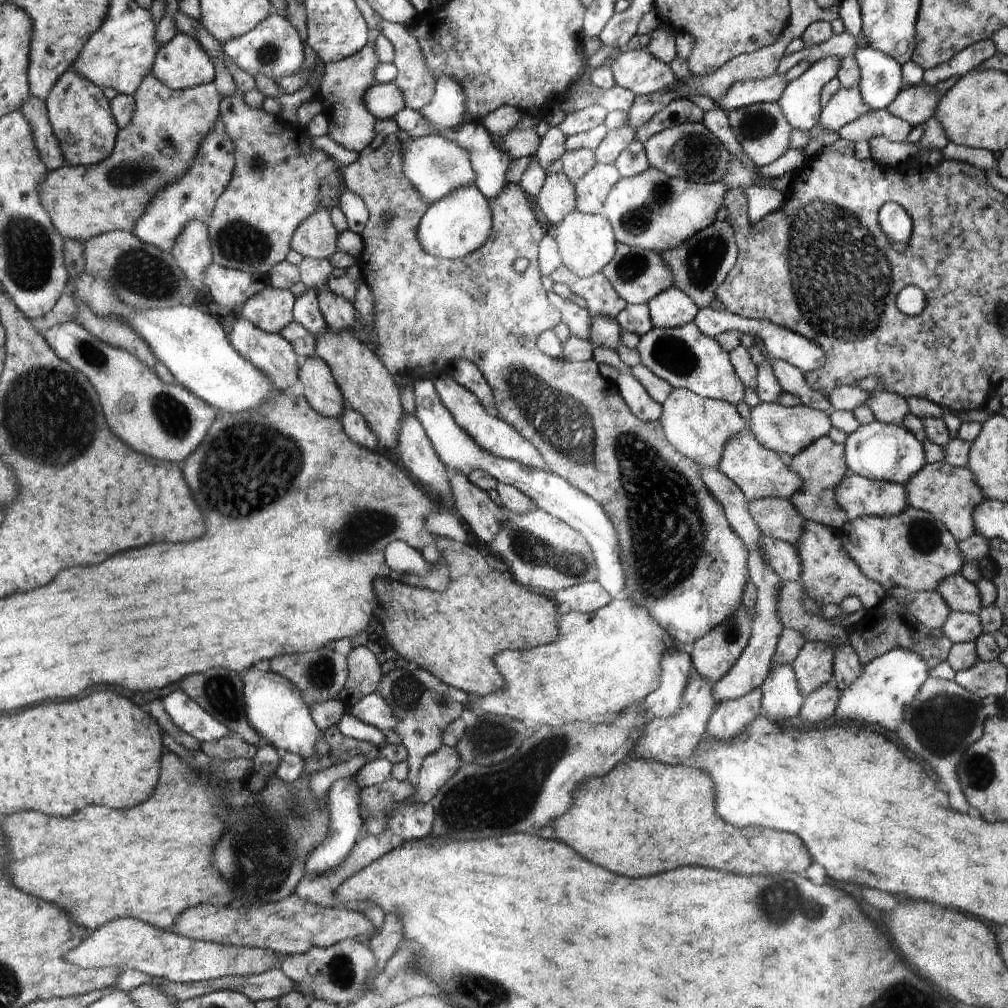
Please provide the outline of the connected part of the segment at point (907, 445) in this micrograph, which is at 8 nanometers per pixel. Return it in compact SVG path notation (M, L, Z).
M873 420L860 424L859 428L848 435L846 446L846 465L852 473L871 480L906 484L918 470L926 466L924 444L904 426L888 425Z

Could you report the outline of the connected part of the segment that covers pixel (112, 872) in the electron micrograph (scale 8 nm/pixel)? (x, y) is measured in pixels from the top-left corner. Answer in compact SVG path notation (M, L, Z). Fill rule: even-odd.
M331 726L323 733L329 746L329 755L320 756L316 753L314 757L304 760L303 773L292 782L281 780L276 768L276 771L267 776L268 779L263 782L259 791L247 788L249 775L234 784L213 784L204 773L191 769L179 755L168 750L162 758L162 772L159 774L160 784L156 786L156 794L152 794L152 798L144 802L144 806L136 806L130 810L86 806L80 814L70 816L68 822L66 818L46 816L40 812L20 812L10 816L6 822L1 820L14 856L12 880L16 888L24 890L26 894L36 894L38 898L64 906L88 930L96 930L110 920L128 916L146 921L160 929L172 930L182 914L195 906L209 904L226 907L235 900L235 890L233 884L220 875L213 865L212 852L229 822L225 809L227 804L232 809L259 806L266 815L275 819L278 826L284 828L282 834L286 834L290 840L296 842L296 846L300 846L298 854L304 854L306 860L310 852L324 842L328 830L331 830L329 796L326 794L321 800L314 798L308 787L310 776L358 755L365 756L367 761L378 759L378 748L374 744L347 737L337 726Z

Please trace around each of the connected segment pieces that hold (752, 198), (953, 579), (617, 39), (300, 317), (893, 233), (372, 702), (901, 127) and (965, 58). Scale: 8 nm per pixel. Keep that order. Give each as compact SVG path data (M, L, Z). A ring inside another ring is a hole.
M754 184L745 189L748 198L748 217L751 224L763 220L770 212L782 208L784 199L776 188Z
M961 573L944 578L937 592L944 598L951 611L979 614L984 604L974 582L968 582Z
M625 11L613 15L598 37L603 47L625 50L628 42L637 35L640 18L642 16L630 16Z
M307 288L299 297L295 302L295 320L315 336L327 332L329 327L319 308L318 292Z
M886 202L878 214L878 224L885 236L896 244L912 242L912 218L900 204Z
M378 691L367 694L358 704L348 708L346 713L359 718L370 726L375 726L382 732L393 729L397 725L394 712Z
M870 110L868 114L860 116L857 120L842 126L838 130L840 139L856 143L858 140L870 141L874 136L882 136L889 142L904 143L912 133L913 127L901 120L898 116L892 116L888 110Z
M992 39L980 41L960 51L954 58L936 68L925 71L921 84L935 86L953 76L964 76L975 70L997 52Z

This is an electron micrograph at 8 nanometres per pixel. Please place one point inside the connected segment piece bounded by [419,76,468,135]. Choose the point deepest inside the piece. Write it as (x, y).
(448, 108)

